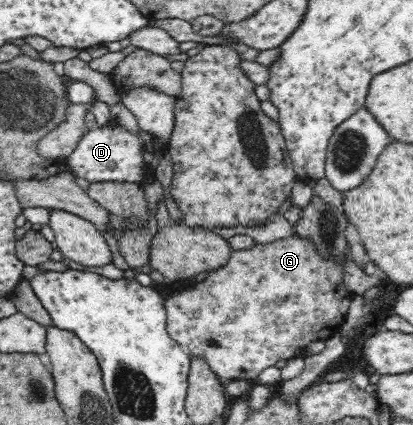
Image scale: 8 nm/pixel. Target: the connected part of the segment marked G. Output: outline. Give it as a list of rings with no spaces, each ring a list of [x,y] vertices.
[[[288,237],[267,244],[257,244],[251,249],[234,250],[228,264],[194,287],[164,298],[166,305],[166,328],[182,350],[192,357],[206,360],[217,378],[226,385],[228,380],[257,379],[267,366],[278,360],[302,356],[314,340],[326,340],[338,334],[348,312],[353,294],[343,286],[340,264],[324,260],[309,240]]]

